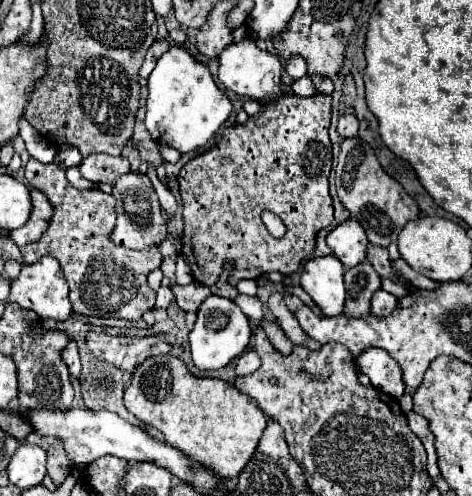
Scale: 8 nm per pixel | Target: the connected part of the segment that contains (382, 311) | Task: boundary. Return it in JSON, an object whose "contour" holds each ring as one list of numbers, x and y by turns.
{"contour":[[378,288,378,292,374,292,372,296,372,314,374,316,386,316,390,314,398,304,398,298,382,288]]}

